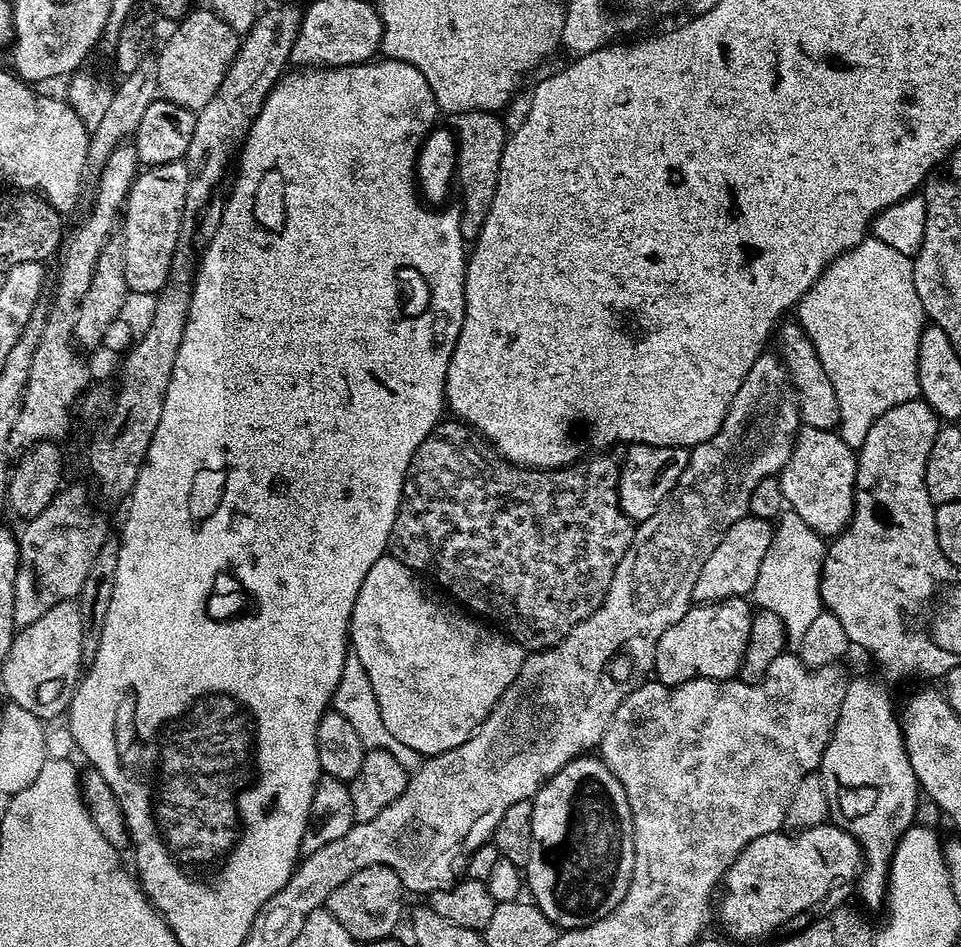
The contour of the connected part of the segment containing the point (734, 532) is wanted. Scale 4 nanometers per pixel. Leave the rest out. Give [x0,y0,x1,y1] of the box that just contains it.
[692,515,773,604]

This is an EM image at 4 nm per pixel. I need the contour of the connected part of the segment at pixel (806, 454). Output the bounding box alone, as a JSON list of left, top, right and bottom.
[778,427,856,538]

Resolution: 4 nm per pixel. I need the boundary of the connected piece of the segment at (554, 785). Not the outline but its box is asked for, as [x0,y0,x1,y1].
[526,754,634,929]

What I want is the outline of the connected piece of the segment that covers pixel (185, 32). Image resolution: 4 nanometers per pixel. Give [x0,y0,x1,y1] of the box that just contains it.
[155,6,242,113]

